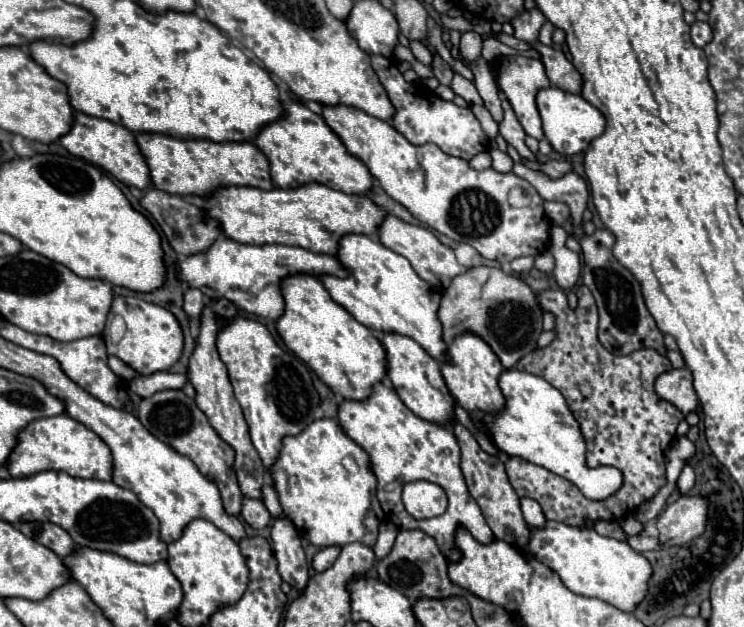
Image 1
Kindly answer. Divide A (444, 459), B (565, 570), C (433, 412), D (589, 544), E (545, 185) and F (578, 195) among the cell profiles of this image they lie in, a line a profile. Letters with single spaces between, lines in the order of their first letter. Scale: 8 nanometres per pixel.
A
B D
C
E F

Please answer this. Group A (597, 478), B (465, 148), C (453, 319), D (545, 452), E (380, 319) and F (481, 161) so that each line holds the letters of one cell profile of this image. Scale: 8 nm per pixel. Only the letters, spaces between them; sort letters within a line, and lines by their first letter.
A D
B
C
E
F

